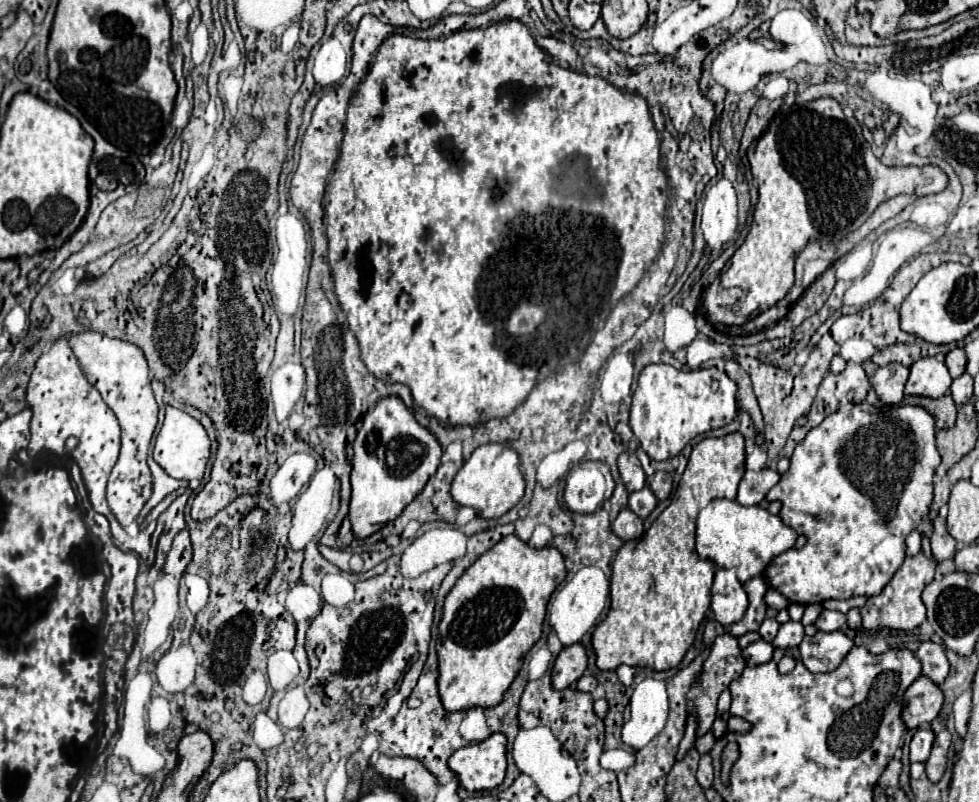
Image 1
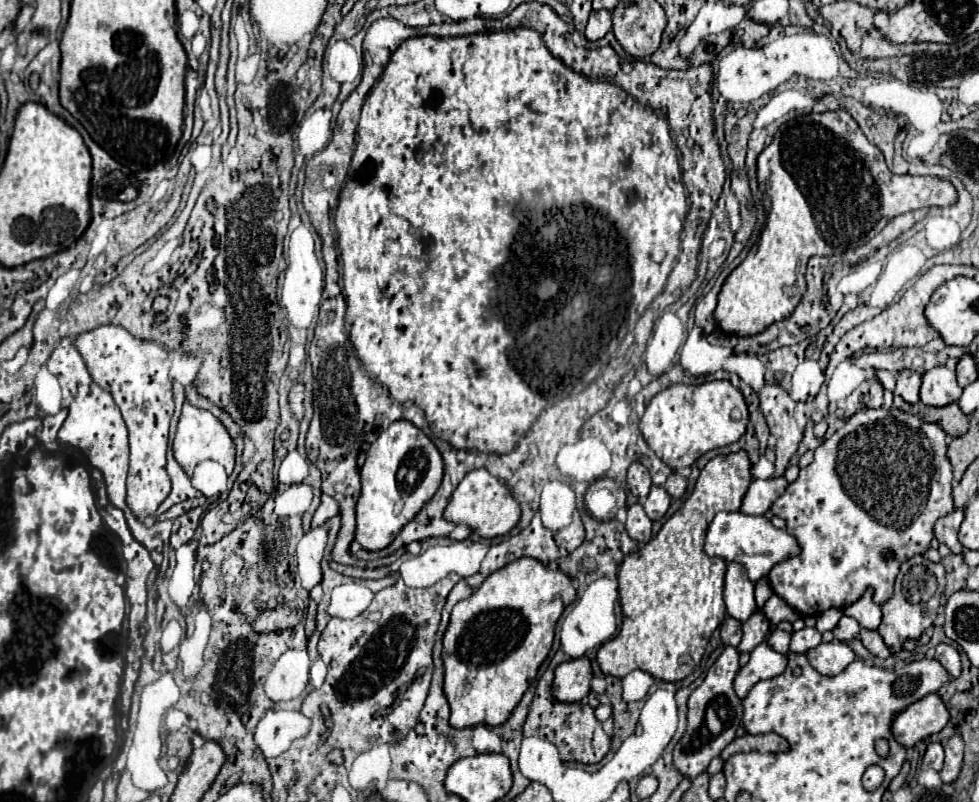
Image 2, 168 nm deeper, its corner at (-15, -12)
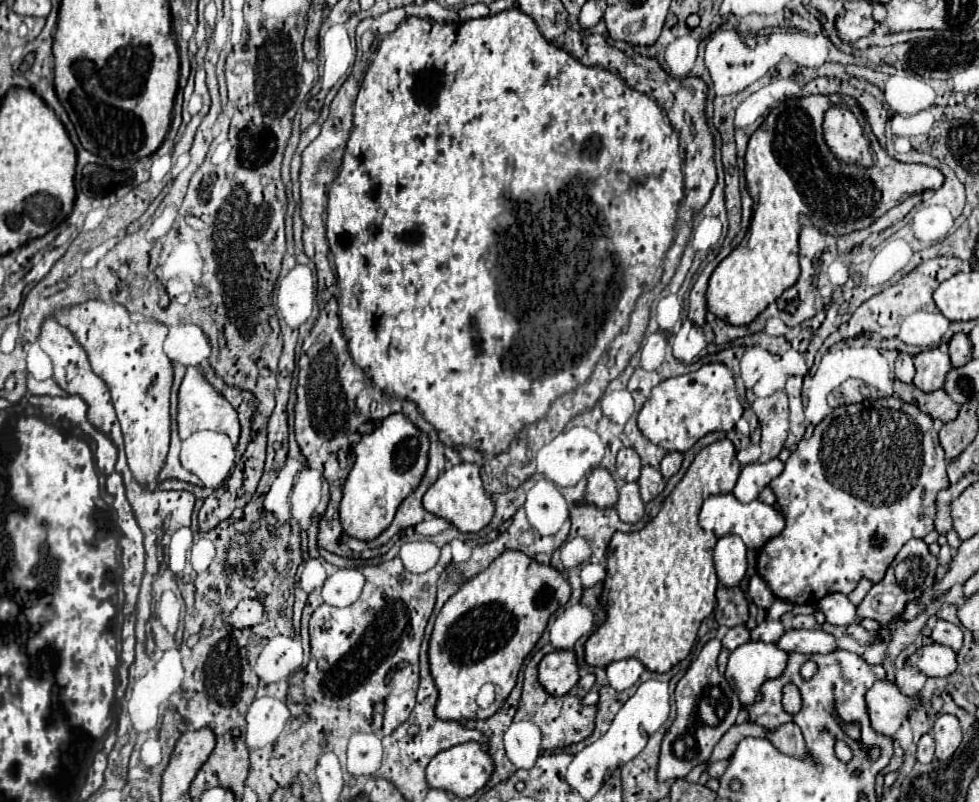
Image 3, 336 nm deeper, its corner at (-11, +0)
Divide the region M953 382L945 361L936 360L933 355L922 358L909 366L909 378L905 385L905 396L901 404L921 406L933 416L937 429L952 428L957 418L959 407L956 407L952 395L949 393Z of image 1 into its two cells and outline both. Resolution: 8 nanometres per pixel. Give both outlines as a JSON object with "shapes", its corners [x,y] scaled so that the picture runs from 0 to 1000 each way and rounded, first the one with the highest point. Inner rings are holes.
{"shapes":[[[[953,443],[942,446],[928,456],[928,471],[924,493],[960,496],[969,490],[973,476],[965,450],[956,449]]],[[[966,490],[960,496],[948,496],[945,494],[924,493],[920,504],[941,506],[953,519],[957,535],[972,534],[978,521],[980,507],[972,499],[971,490]]]]}

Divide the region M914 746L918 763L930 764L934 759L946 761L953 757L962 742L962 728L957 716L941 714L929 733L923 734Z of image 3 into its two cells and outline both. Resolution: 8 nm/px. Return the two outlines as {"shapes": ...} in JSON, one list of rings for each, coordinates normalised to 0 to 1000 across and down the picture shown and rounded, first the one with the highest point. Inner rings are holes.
{"shapes":[[[[970,889],[958,893],[949,914],[955,923],[955,943],[960,949],[972,945],[983,925],[980,897]]],[[[950,914],[943,915],[938,924],[936,930],[934,930],[934,938],[936,939],[936,946],[938,951],[950,953],[955,943],[955,923]]]]}

